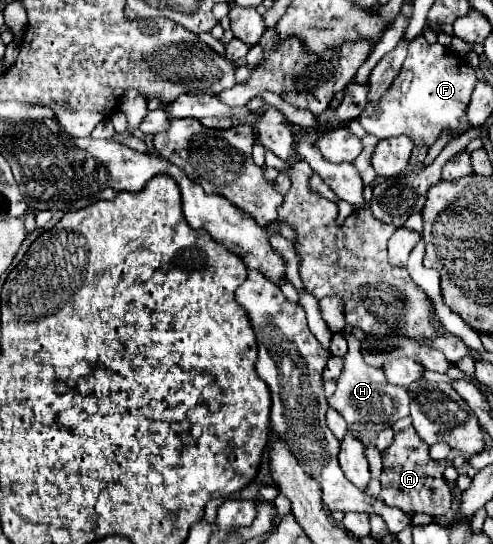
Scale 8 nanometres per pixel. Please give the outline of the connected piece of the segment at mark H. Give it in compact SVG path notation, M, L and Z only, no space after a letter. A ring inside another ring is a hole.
M351 347L345 355L345 367L337 379L337 391L329 397L329 407L335 409L347 423L385 423L393 425L401 417L409 415L409 393L403 387L391 385L385 381L383 369L369 367L361 351Z

